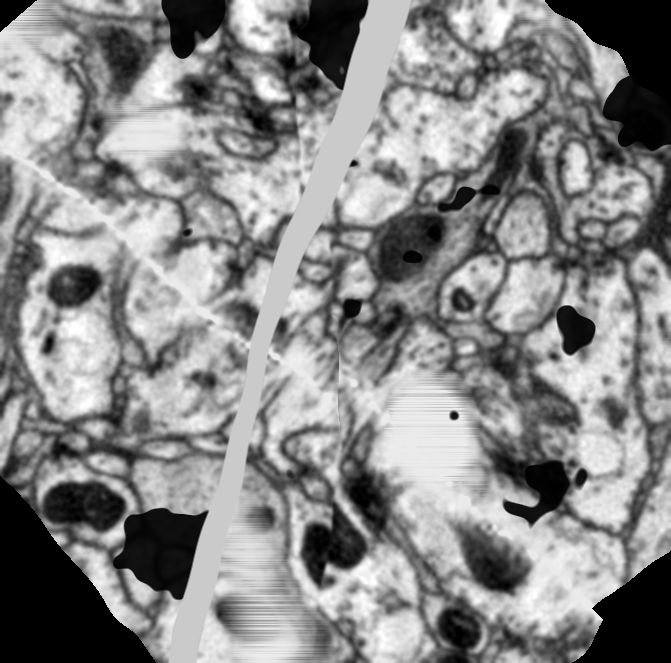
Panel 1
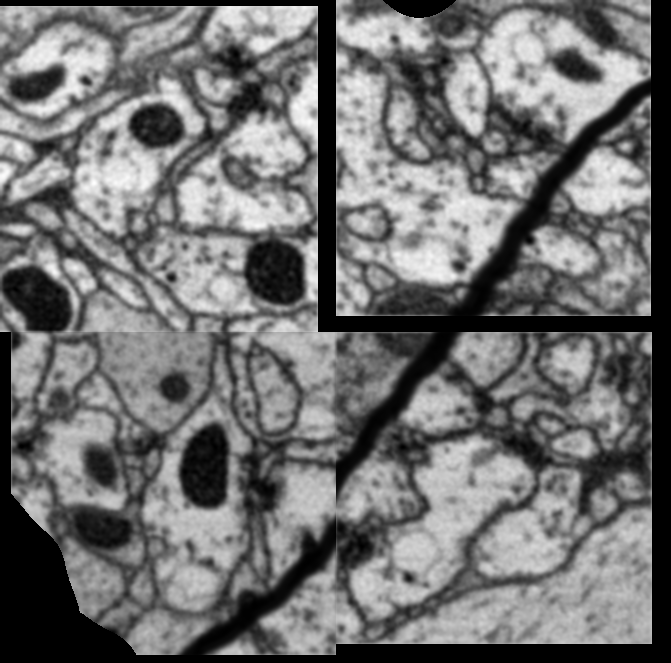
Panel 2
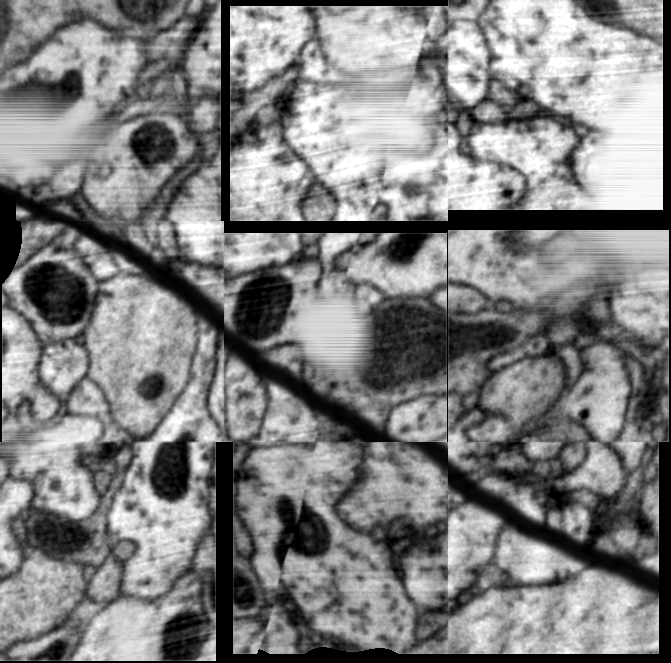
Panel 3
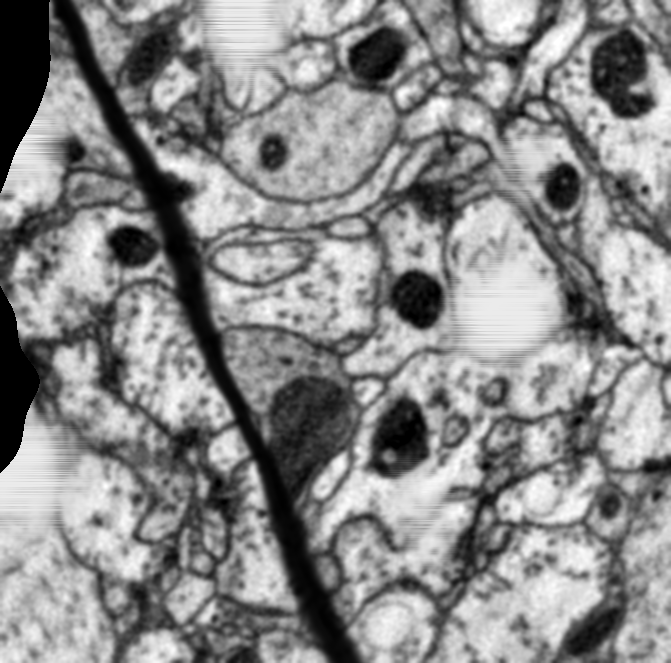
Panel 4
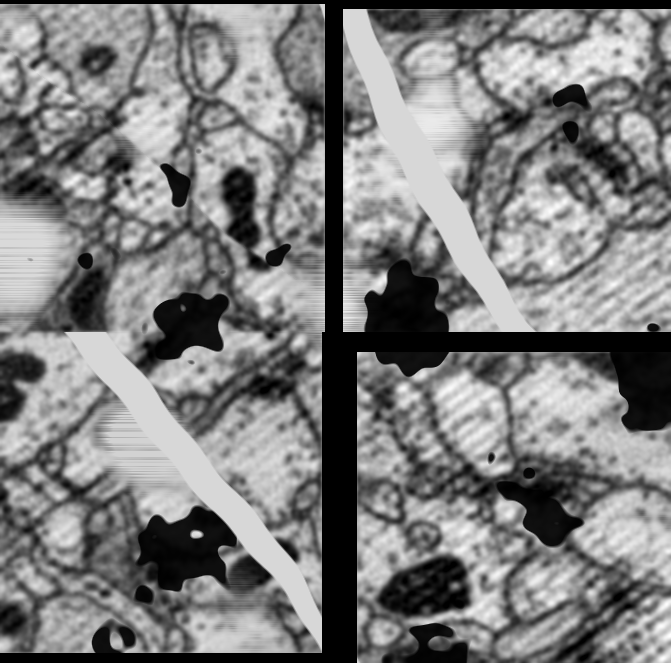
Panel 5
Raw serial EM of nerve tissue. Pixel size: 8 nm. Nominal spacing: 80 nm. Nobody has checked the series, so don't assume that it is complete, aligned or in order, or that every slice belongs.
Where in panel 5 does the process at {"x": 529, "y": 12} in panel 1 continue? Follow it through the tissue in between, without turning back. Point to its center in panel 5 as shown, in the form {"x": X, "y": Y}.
{"x": 651, "y": 539}

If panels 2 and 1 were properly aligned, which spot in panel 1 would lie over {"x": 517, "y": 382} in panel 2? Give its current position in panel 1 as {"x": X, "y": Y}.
{"x": 556, "y": 223}

